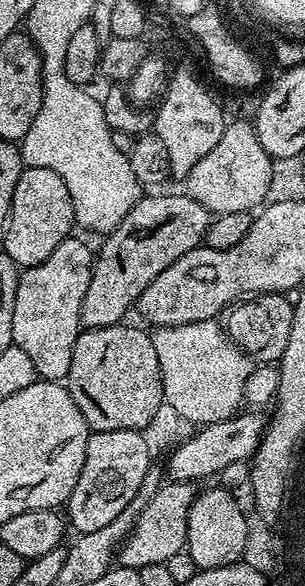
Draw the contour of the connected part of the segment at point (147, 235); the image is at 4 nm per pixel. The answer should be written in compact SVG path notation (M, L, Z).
M163 193L144 194L125 213L125 217L115 230L106 232L103 244L99 251L94 252L93 262L91 264L91 276L89 277L89 293L85 293L83 302L83 314L81 323L84 328L89 327L108 327L114 323L124 322L128 317L127 310L134 308L138 304L141 293L152 283L157 276L165 273L173 261L185 257L195 247L200 246L206 240L207 226L212 221L212 214L197 201L193 201L190 195L180 193L180 195L159 195Z

